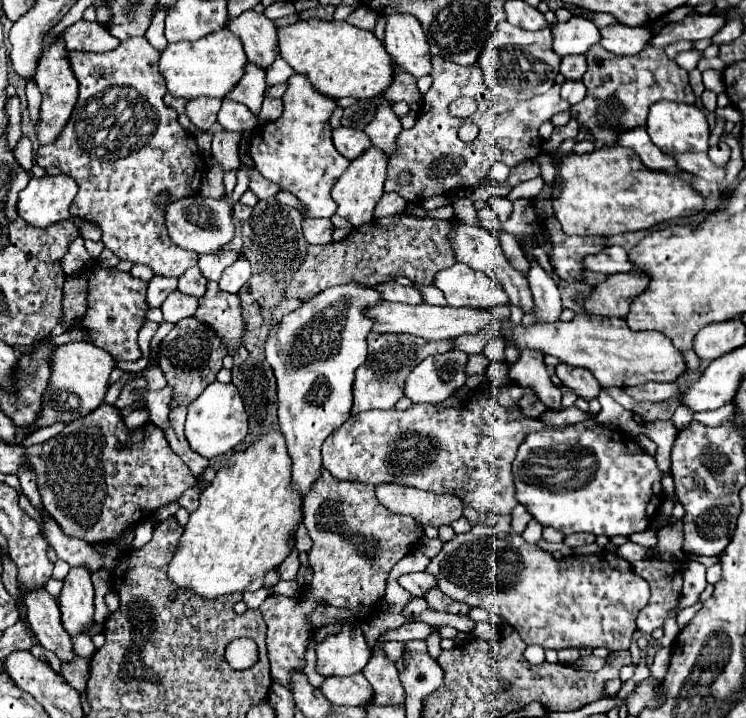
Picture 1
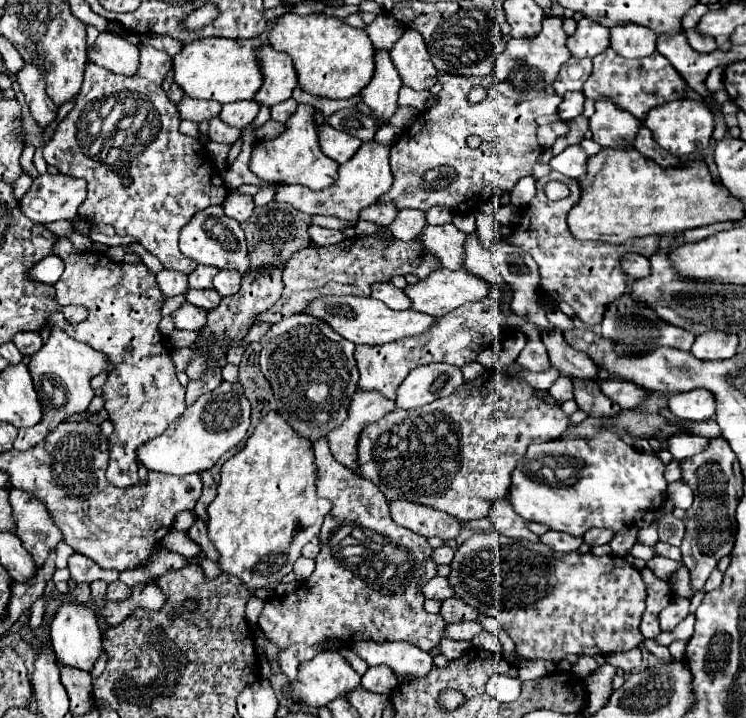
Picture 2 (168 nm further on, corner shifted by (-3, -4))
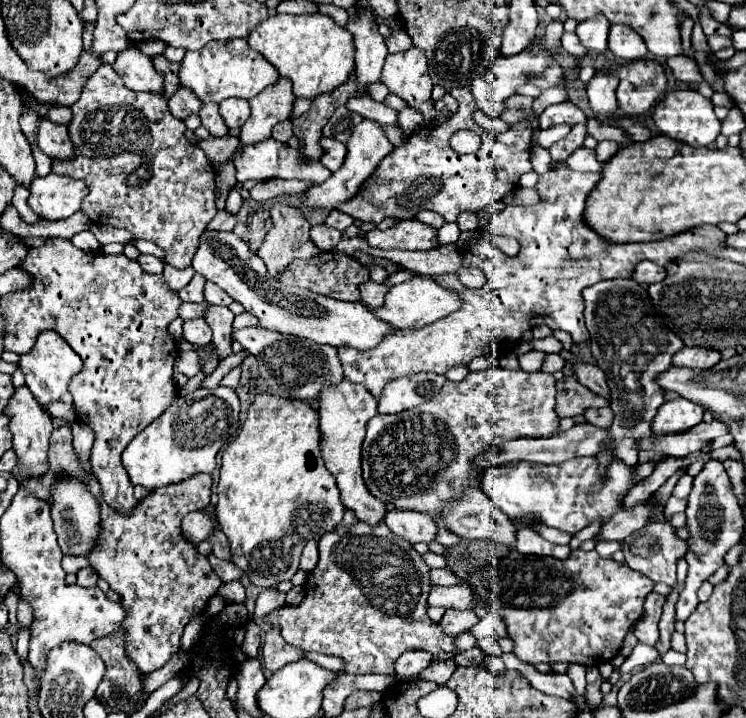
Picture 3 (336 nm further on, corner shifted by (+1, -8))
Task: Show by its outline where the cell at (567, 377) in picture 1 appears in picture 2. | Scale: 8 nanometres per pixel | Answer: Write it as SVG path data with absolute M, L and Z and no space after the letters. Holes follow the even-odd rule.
M573 379L573 389L575 389L575 401L581 411L585 411L591 417L601 417L601 415L617 415L619 407L613 403L601 387L595 383L595 379Z

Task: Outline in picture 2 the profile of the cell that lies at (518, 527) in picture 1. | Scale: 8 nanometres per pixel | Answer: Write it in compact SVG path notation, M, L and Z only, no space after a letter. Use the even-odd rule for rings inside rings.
M495 503L493 511L489 511L489 519L493 521L495 529L505 537L527 539L533 543L539 541L539 537L527 529L527 521L515 513L511 503Z

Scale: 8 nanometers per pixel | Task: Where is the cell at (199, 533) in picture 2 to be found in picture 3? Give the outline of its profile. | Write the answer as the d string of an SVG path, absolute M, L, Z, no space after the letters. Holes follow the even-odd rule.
M209 555L209 563L213 567L213 571L223 579L223 581L233 581L233 579L241 579L243 571L239 571L239 567L233 567L231 561L223 561L217 559L215 555Z

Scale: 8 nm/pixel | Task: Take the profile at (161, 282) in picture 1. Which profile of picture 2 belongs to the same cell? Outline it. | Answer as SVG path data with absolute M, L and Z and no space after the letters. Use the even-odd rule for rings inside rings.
M161 271L157 275L157 283L159 289L163 293L165 299L171 299L175 295L183 295L187 289L187 275L185 273L177 273L177 271Z

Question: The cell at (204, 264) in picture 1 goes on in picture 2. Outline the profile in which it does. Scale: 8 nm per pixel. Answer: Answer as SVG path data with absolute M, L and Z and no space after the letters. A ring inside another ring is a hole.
M197 265L197 269L189 275L189 287L193 289L209 289L213 287L213 277L219 273L217 267Z

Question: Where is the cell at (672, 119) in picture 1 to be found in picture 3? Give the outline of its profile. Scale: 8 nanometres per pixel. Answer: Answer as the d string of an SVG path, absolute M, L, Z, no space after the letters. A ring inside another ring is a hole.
M691 89L669 91L657 103L657 107L653 111L653 121L663 135L669 135L691 147L709 147L715 143L717 135L721 133L721 121L713 113L713 103L709 99L705 99L701 93L691 91Z

